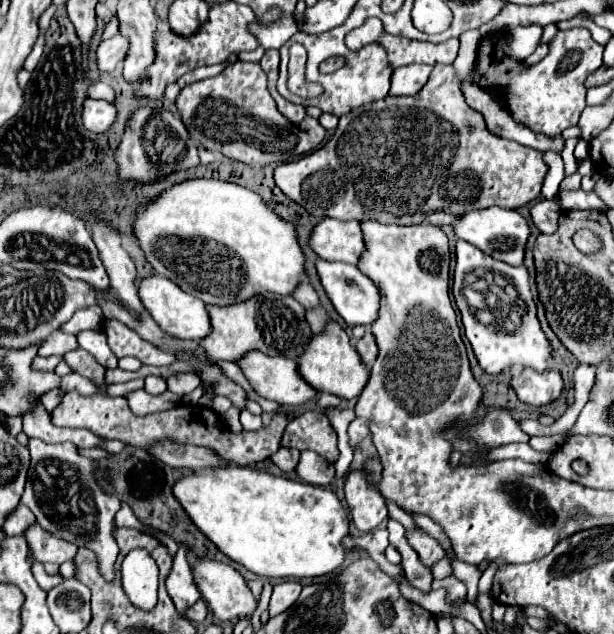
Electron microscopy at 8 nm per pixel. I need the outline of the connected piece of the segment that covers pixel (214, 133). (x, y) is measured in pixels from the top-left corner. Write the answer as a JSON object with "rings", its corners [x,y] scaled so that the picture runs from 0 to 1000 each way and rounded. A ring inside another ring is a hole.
{"rings":[[[381,99],[358,118],[303,134],[290,153],[287,169],[306,210],[342,238],[358,238],[362,244],[384,251],[401,260],[443,260],[482,254],[492,244],[511,238],[528,222],[531,203],[518,188],[495,185],[492,203],[466,194],[466,188],[450,172],[450,162],[433,137],[433,115],[420,99]]]}

